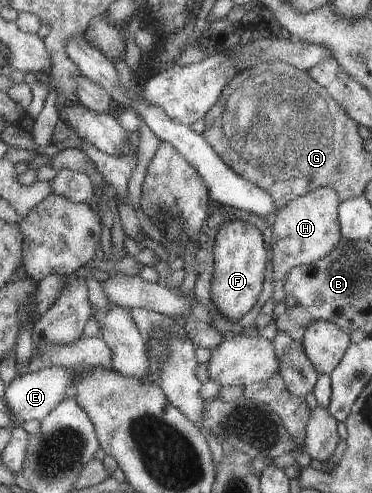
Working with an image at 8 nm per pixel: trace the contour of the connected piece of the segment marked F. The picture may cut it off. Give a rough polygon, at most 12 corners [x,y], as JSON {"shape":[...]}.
{"shape":[[241,220],[215,235],[211,298],[239,320],[263,288],[267,248]]}

